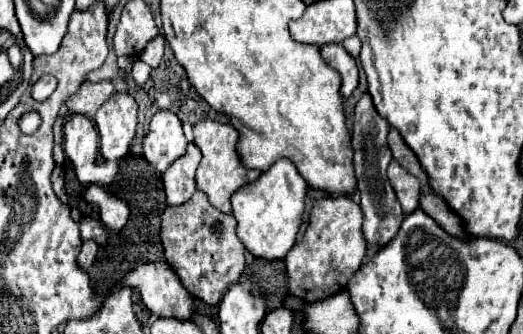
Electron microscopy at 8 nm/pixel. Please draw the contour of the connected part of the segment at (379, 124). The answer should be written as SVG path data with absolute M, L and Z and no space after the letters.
M364 93L360 97L360 101L356 103L352 125L354 125L352 127L354 171L356 171L358 191L360 191L360 205L364 211L364 239L366 239L366 245L374 253L378 253L380 249L384 249L384 245L388 245L396 237L396 233L404 221L404 213L400 209L396 193L394 193L394 189L386 177L386 169L392 161L392 153L388 149L390 125L384 117L378 115L370 93Z

